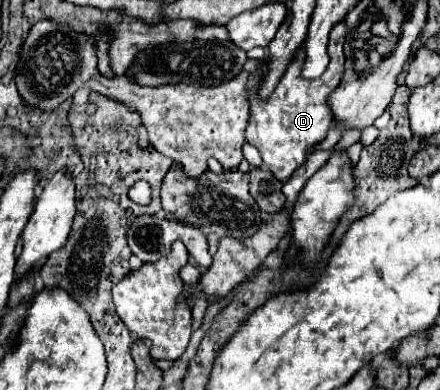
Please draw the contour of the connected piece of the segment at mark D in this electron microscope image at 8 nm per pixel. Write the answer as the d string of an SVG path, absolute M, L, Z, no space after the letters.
M343 21L331 29L331 37L329 37L329 45L327 45L327 53L329 53L331 61L329 61L329 67L325 69L325 73L317 79L301 77L301 69L305 63L305 51L303 51L303 47L299 47L295 51L291 63L287 65L283 77L279 79L275 91L267 99L259 99L259 85L261 85L263 69L257 69L253 73L253 79L247 81L247 95L249 95L251 107L249 107L249 123L245 129L245 141L249 145L257 147L259 155L263 157L265 169L269 169L283 183L295 173L295 169L299 169L305 163L307 151L325 139L325 135L333 123L333 113L329 113L327 97L331 95L331 91L337 89L337 85L343 77L345 33L347 33L347 27Z

